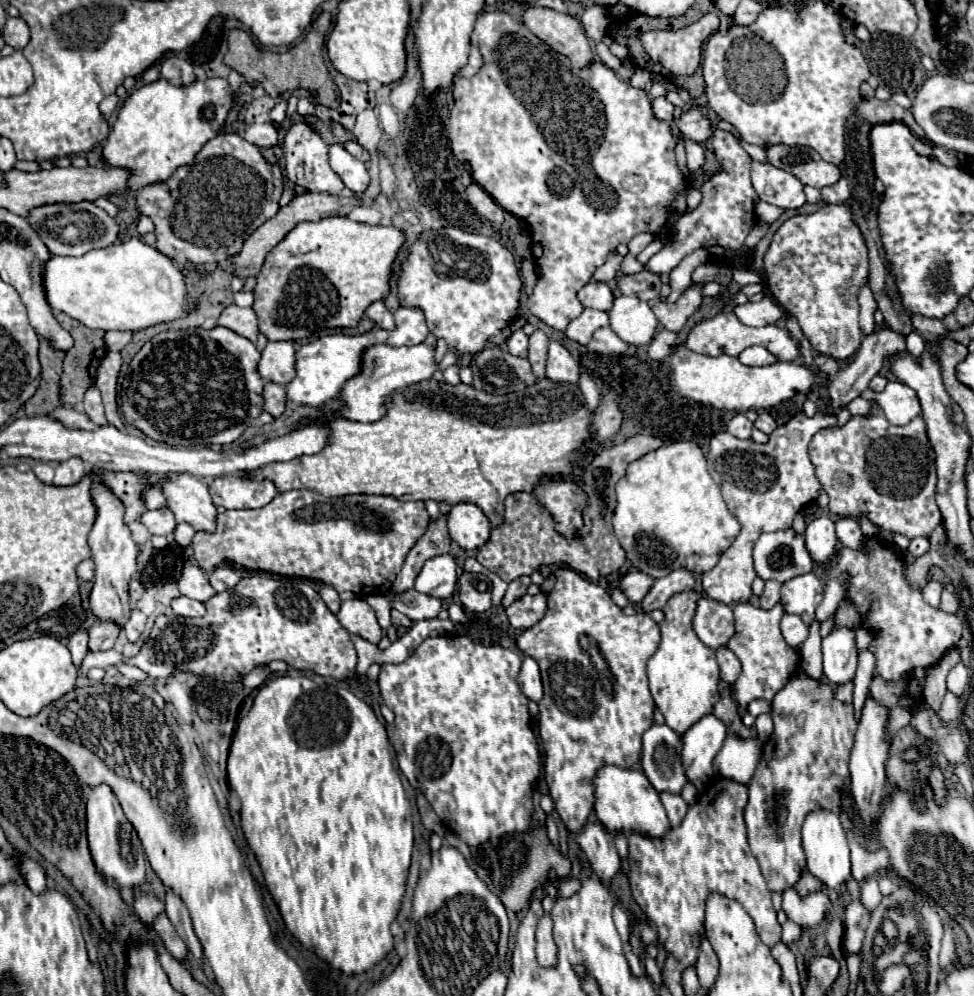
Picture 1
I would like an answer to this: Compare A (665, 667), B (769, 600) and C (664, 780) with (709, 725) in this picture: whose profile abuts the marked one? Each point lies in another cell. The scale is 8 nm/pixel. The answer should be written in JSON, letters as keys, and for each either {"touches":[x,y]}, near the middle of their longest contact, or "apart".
{"A":{"touches":[695,722]},"B":"apart","C":{"touches":[680,760]}}

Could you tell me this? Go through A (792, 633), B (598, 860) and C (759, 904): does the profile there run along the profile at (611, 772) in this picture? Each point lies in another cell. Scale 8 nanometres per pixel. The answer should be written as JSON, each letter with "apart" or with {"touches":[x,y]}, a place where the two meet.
{"A":"apart","B":{"touches":[604,827]},"C":{"touches":[650,834]}}

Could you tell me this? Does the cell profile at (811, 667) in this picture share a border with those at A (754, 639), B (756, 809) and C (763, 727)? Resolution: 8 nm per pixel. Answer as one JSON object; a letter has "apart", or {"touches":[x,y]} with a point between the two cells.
{"A":{"touches":[799,657]},"B":{"touches":[810,675]},"C":"apart"}

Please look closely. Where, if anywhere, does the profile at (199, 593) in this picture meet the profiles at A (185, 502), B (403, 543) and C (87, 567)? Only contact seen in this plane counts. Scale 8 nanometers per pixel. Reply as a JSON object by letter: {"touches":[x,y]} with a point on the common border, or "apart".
{"A":"apart","B":{"touches":[199,565]},"C":"apart"}

